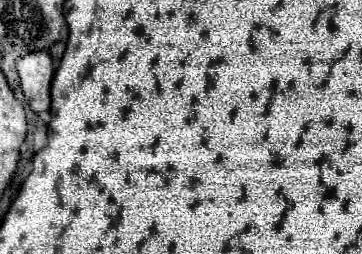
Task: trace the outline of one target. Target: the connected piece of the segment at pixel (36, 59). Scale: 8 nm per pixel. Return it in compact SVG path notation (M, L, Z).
M46 51L28 53L16 63L24 95L34 113L50 109L50 83L54 77L52 57Z

